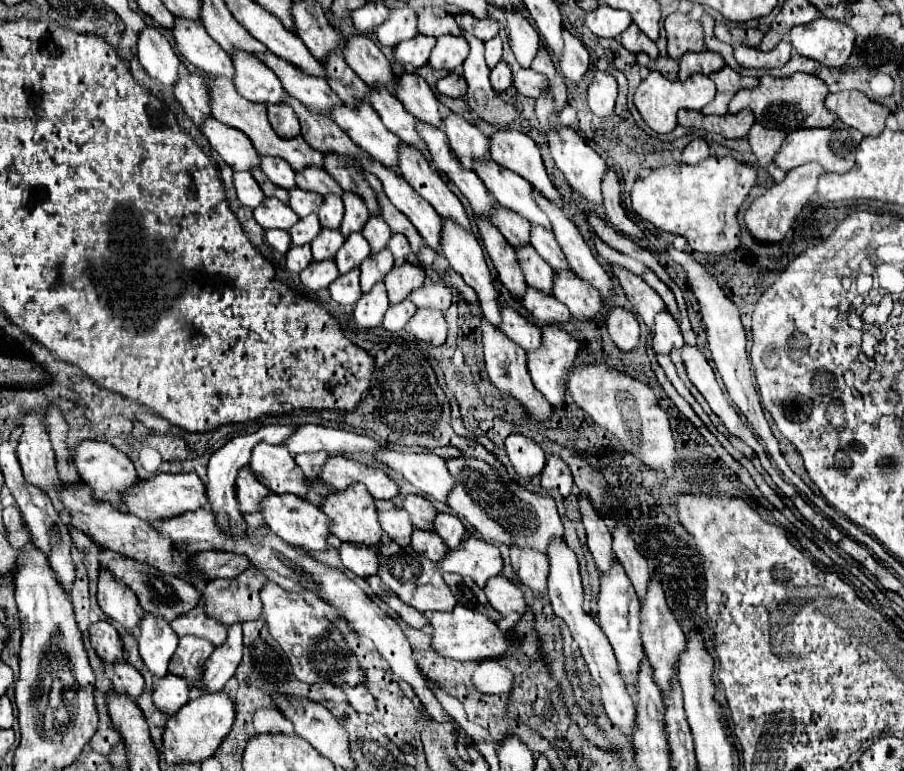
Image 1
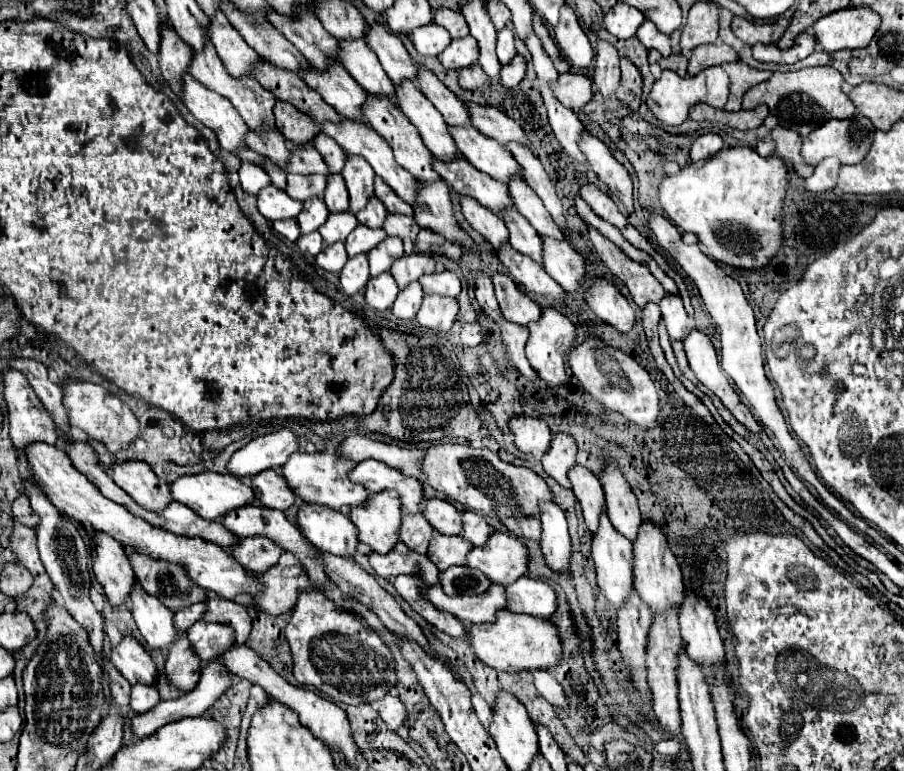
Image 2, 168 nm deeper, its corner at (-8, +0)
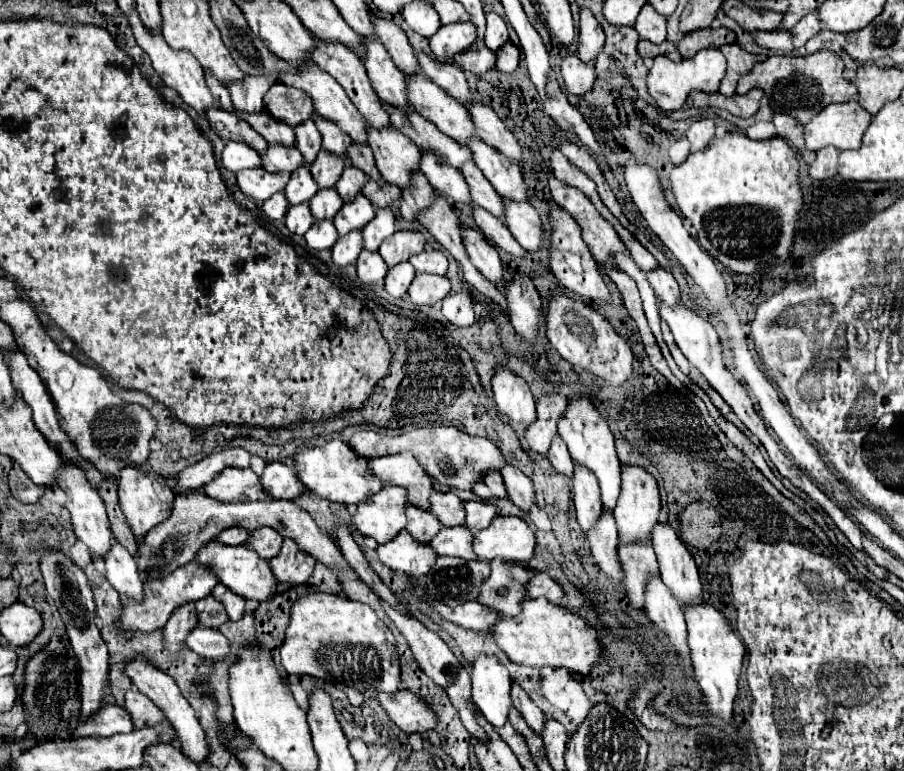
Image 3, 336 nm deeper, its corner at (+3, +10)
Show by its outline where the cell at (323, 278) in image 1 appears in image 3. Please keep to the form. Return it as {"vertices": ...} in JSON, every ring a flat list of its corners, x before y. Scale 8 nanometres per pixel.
{"vertices":[[314,221,312,229,308,229,304,239,312,249,332,249,338,239,338,233,332,221]]}

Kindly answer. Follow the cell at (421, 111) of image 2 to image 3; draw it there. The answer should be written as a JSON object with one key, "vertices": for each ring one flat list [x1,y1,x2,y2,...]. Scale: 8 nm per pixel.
{"vertices":[[376,37,376,41,364,41,364,47,368,49,368,61,364,61,364,67,376,95,396,107,410,107,404,73,396,69,380,39]]}

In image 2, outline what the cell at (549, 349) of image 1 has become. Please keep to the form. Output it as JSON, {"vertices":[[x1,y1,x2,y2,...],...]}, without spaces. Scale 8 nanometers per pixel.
{"vertices":[[543,309,541,319,537,323,529,325,529,341,527,341,527,359,531,367,539,373,539,377,547,385,561,385,567,381,567,371,565,371,565,355,577,341,575,325,557,309]]}

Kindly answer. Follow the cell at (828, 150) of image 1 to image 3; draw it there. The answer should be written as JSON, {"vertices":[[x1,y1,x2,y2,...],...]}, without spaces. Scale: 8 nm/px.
{"vertices":[[854,99,846,101,846,103,828,105,808,125,804,125,806,147,812,149,812,151,818,151,826,145,834,145,836,149,860,149,862,135,868,129,870,121,872,121,872,115,864,107,860,107,860,103,854,101]]}

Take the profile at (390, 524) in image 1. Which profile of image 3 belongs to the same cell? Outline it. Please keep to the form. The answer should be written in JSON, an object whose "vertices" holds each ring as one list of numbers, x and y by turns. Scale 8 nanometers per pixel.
{"vertices":[[414,505,406,507,406,517,408,517,406,531,412,533,412,537,416,537,416,541,422,541,422,543,430,543,432,537,436,537,436,533,442,527,440,521,432,517,432,513,424,509,416,509]]}

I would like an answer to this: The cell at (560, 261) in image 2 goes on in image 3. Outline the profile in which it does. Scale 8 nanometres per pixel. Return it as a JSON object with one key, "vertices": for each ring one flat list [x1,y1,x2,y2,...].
{"vertices":[[502,197,504,201,504,221,510,233,526,251,536,251,542,247,542,223,536,209,526,201,512,201]]}

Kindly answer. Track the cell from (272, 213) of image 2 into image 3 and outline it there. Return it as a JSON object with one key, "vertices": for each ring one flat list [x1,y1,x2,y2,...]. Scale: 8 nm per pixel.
{"vertices":[[256,167,256,169,242,169,240,173,236,173,236,179,244,195,266,201,276,191,284,191,290,173,268,173,266,169]]}

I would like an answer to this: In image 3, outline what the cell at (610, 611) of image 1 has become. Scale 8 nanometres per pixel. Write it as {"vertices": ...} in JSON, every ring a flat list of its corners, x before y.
{"vertices":[[576,463,576,473,572,477,572,499,582,531,592,529,602,511,600,487,596,483,596,477,592,477,592,473,588,473,588,469,584,469,580,463]]}

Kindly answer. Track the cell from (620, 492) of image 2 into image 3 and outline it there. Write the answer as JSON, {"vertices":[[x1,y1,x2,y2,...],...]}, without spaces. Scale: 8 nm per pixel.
{"vertices":[[586,393,568,397,564,417,560,417,560,421,558,421,558,435,568,445,572,459,576,463,586,465,596,475,600,489,602,489,602,503,604,503,604,507,614,511,618,495,620,495,620,461,614,451,614,435]]}

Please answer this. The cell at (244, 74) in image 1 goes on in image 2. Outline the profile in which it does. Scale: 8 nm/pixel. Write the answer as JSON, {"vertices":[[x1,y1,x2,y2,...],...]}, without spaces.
{"vertices":[[221,11,211,21,209,35,231,77,255,77,253,71,259,63,259,55,255,55,255,51,247,47,247,43,243,43,243,37,231,27,231,23,227,23,227,17]]}

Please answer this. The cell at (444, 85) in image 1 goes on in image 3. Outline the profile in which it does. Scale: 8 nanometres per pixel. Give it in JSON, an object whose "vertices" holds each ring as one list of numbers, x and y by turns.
{"vertices":[[472,45,468,51,458,53,454,57,456,65,464,71,470,71,474,75,486,73,488,69,492,69,496,65,496,53,492,53,486,45]]}

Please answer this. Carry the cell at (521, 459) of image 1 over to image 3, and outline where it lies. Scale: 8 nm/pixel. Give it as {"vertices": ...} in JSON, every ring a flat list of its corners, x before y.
{"vertices":[[496,365,492,377,492,391,498,409,510,421,522,425,530,425,532,421,536,421,536,405,528,383,506,365]]}

